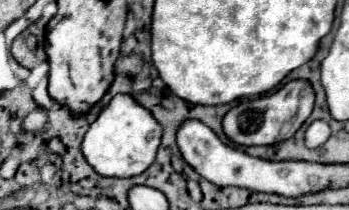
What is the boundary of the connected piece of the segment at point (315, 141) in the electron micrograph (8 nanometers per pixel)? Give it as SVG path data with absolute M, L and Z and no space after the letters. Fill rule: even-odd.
M313 121L307 131L305 131L305 145L309 149L315 149L315 147L321 147L331 135L331 129L325 121Z

